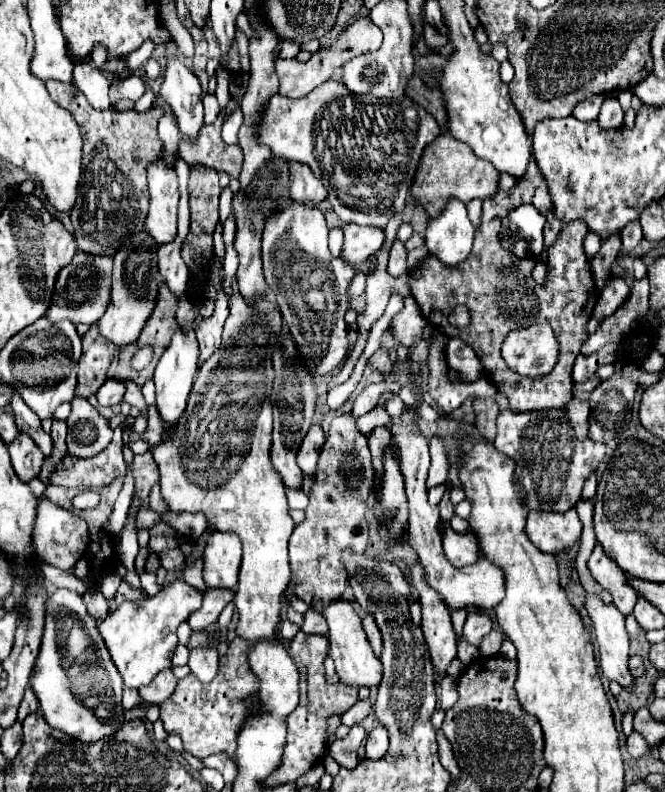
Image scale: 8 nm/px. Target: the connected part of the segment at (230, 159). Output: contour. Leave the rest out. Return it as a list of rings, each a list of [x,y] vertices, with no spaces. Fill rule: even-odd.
[[[222,114],[214,124],[202,126],[198,140],[194,144],[180,142],[180,158],[186,160],[190,166],[200,164],[204,168],[212,168],[216,172],[226,172],[232,178],[238,178],[242,170],[242,148],[240,146],[228,146],[220,138],[222,128]]]

